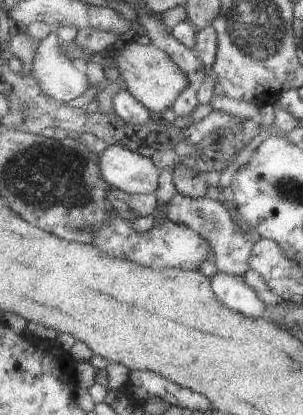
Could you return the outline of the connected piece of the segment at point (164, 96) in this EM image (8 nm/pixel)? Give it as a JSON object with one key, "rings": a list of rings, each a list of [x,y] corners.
{"rings":[[[135,42],[126,44],[117,58],[117,68],[126,90],[152,113],[162,113],[168,108],[173,109],[177,99],[190,85],[188,75],[178,67],[176,61],[151,42],[148,45]]]}

